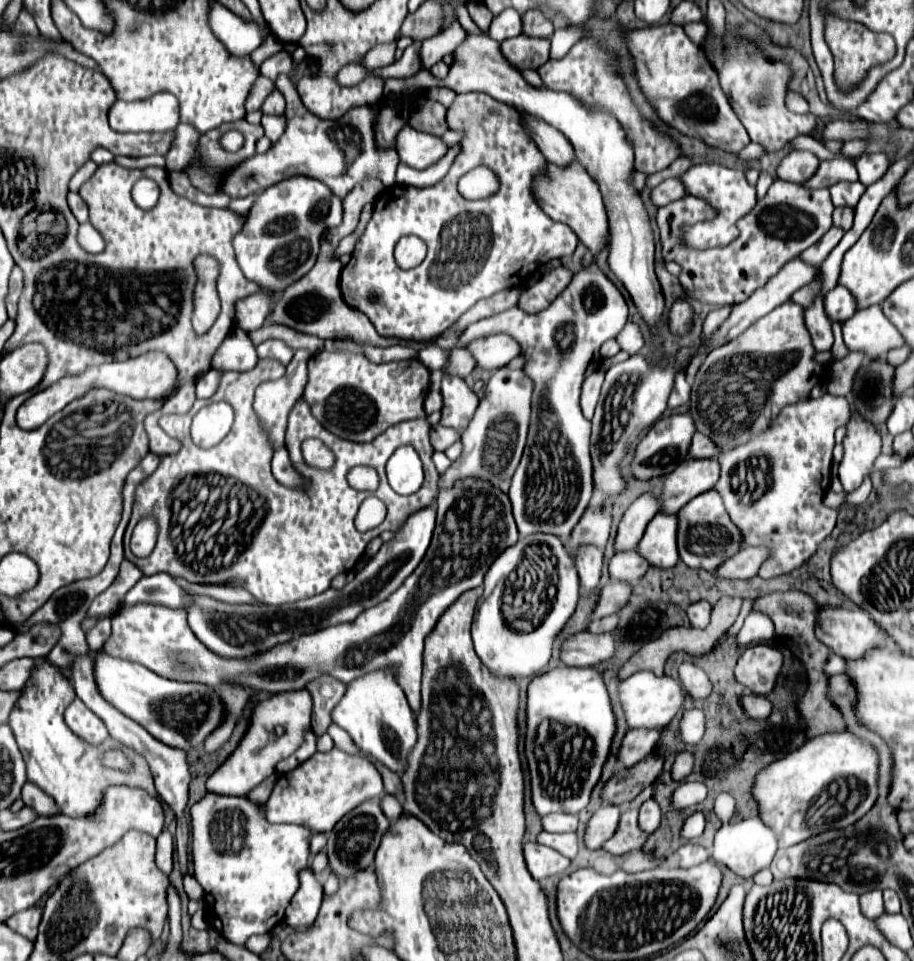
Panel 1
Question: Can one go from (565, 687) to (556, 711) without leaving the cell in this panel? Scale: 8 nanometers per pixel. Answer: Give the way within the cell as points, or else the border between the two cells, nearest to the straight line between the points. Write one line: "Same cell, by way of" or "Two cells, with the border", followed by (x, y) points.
Same cell, by way of (566, 701)

